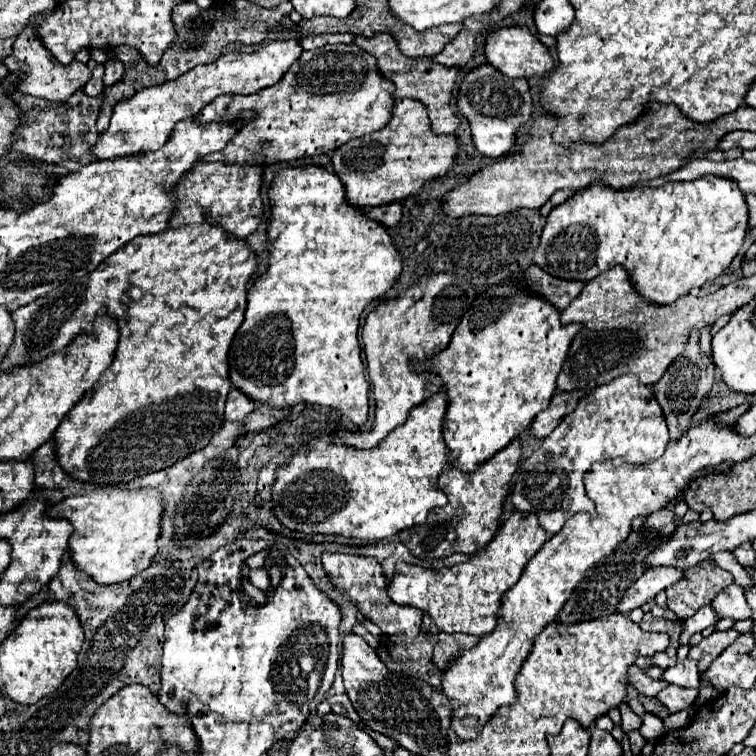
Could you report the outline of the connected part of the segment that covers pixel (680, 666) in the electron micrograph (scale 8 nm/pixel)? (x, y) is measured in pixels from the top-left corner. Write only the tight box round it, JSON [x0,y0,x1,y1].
[664,658,700,688]

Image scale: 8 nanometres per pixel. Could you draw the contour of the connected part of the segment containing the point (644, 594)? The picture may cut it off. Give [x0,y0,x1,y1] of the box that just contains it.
[618,568,684,616]

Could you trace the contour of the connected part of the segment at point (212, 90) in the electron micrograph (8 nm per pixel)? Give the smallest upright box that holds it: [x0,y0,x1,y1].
[92,38,302,160]

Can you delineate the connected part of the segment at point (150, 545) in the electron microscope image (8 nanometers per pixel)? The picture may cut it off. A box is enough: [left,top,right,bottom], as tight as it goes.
[48,488,162,586]

